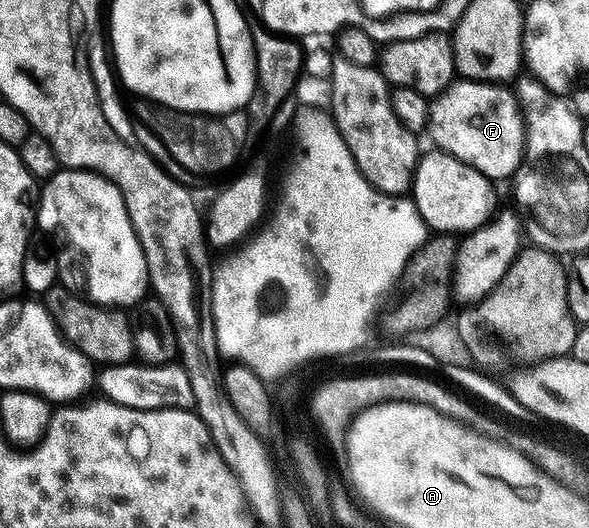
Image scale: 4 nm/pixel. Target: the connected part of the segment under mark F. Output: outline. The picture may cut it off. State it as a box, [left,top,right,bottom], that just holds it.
[427,80,525,179]

